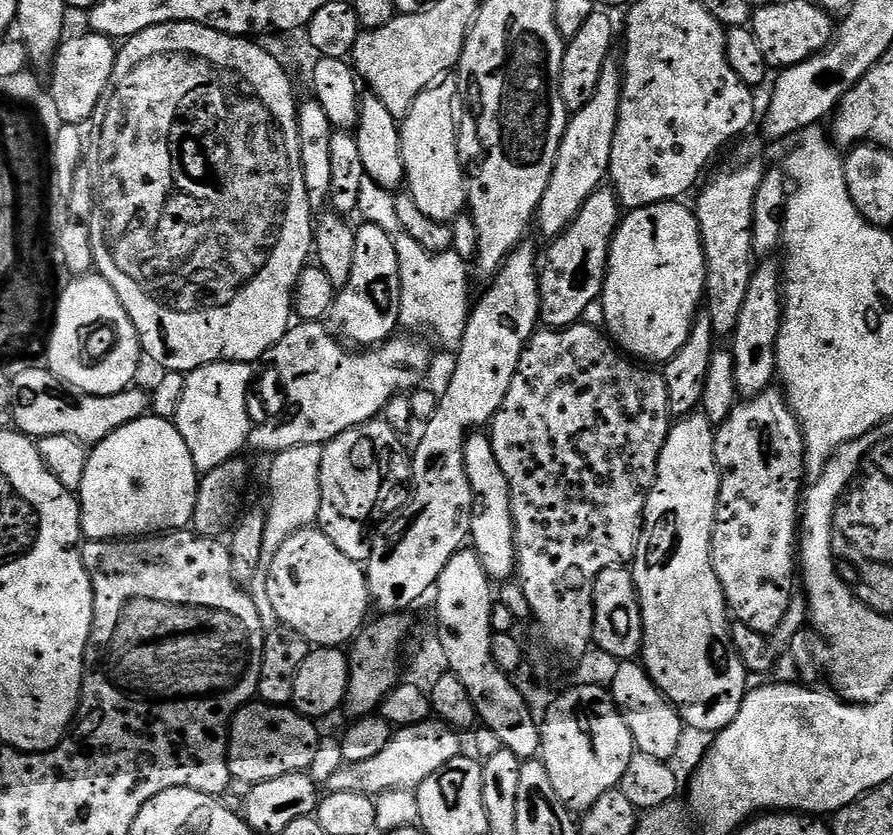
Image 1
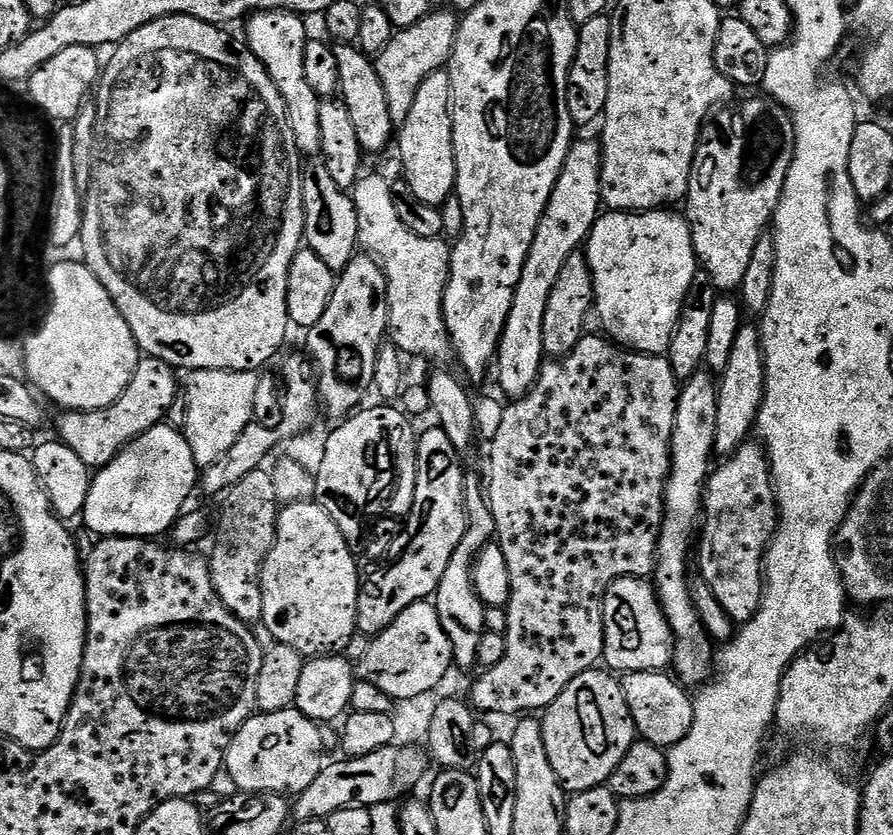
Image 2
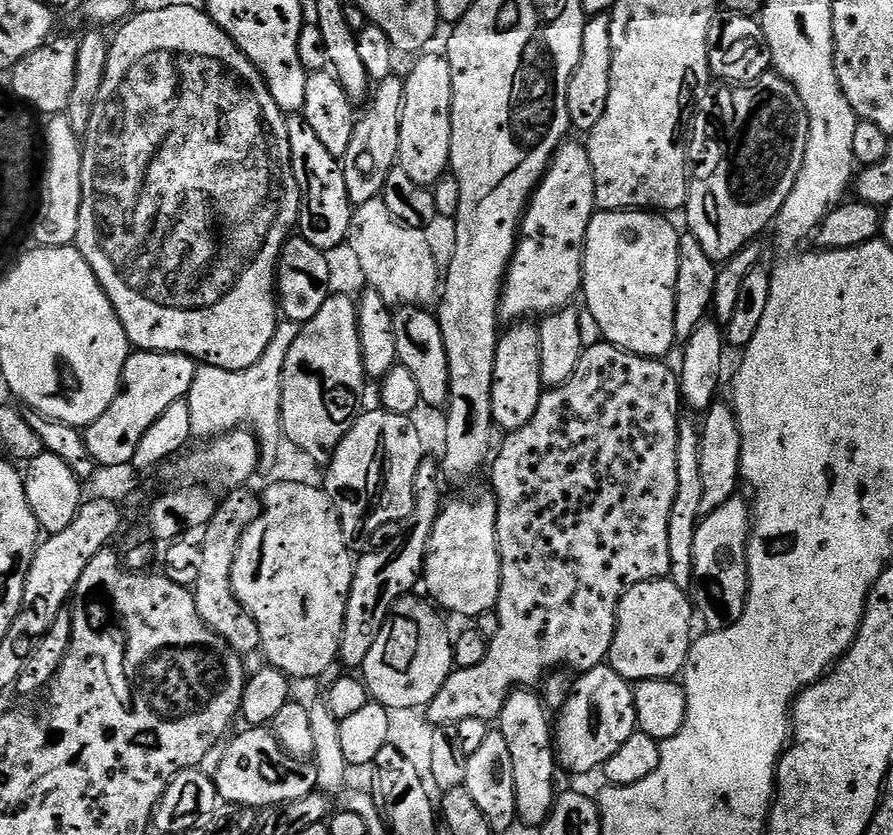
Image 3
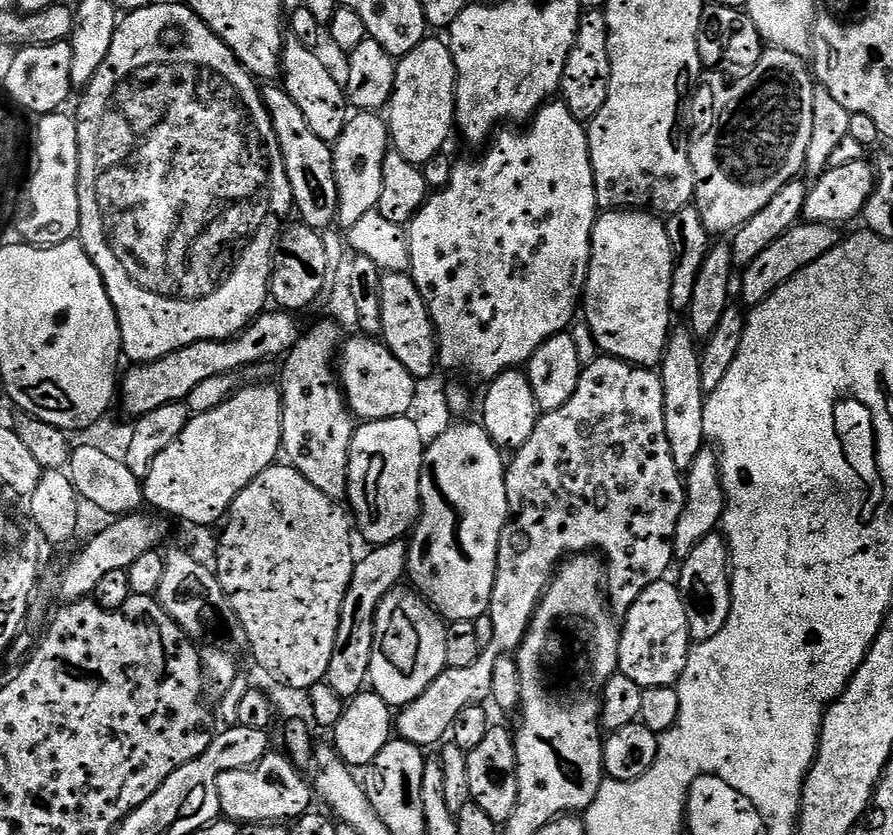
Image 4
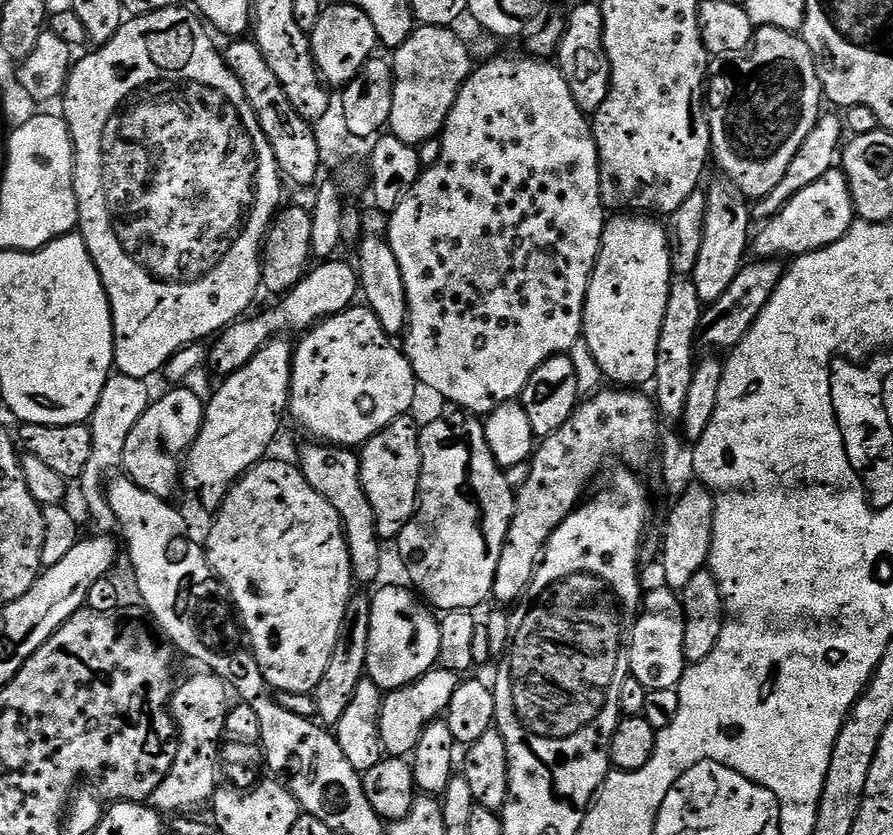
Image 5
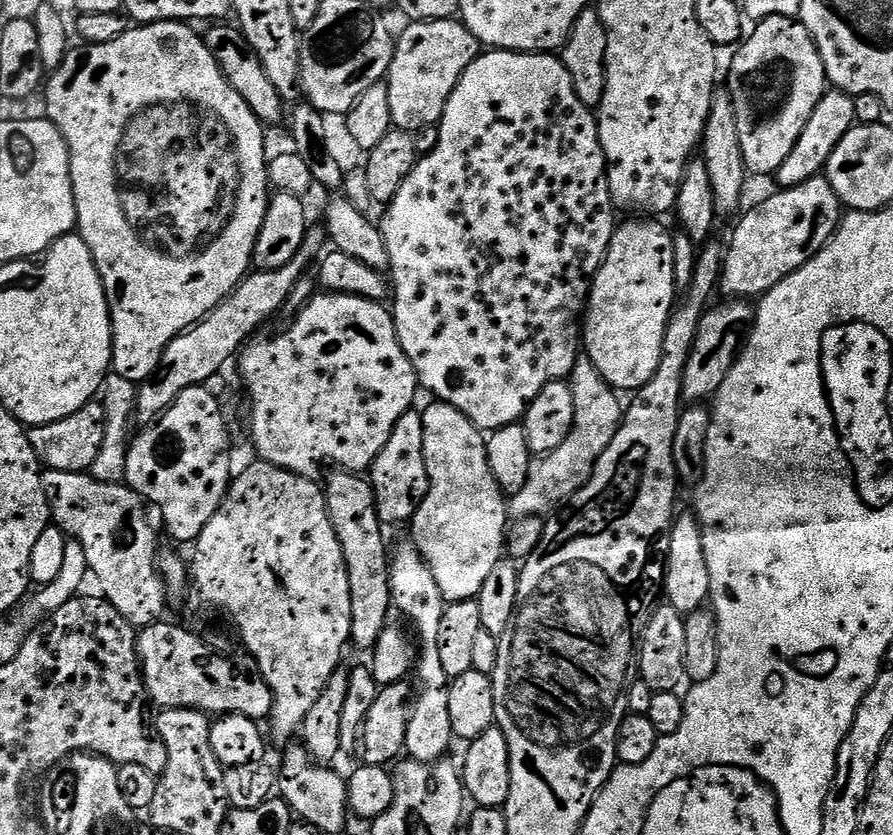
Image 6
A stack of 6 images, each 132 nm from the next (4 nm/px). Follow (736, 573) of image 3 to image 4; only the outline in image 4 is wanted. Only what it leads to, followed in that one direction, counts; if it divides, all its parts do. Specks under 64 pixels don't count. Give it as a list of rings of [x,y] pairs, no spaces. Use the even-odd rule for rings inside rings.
[[[723,535],[707,536],[694,548],[689,556],[683,557],[678,587],[688,619],[688,633],[693,641],[709,640],[726,626],[732,609],[732,574],[727,539]]]

